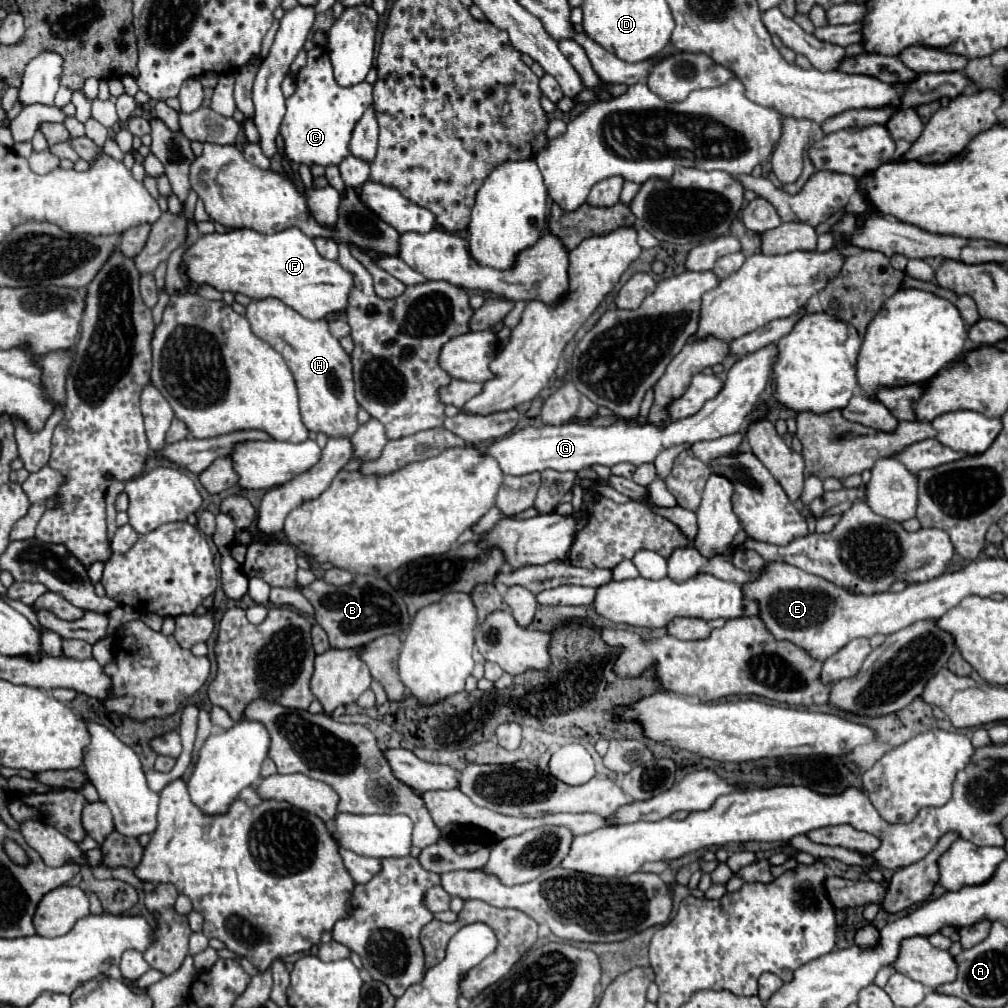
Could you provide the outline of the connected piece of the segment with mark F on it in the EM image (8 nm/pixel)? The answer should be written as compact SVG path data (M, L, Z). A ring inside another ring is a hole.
M238 228L224 234L204 234L182 254L186 276L194 284L208 284L220 292L244 294L252 300L278 298L308 320L320 320L328 312L344 312L352 274L338 262L326 260L316 252L312 238L298 228L276 234L258 234Z

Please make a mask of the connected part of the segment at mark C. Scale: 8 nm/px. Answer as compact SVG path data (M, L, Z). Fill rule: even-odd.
M314 46L308 52L306 66L294 76L296 92L286 98L286 116L280 126L280 136L286 144L286 158L294 164L340 164L348 154L348 142L354 124L360 120L364 110L372 106L372 86L360 82L350 88L336 84L332 76L332 64L324 46Z

